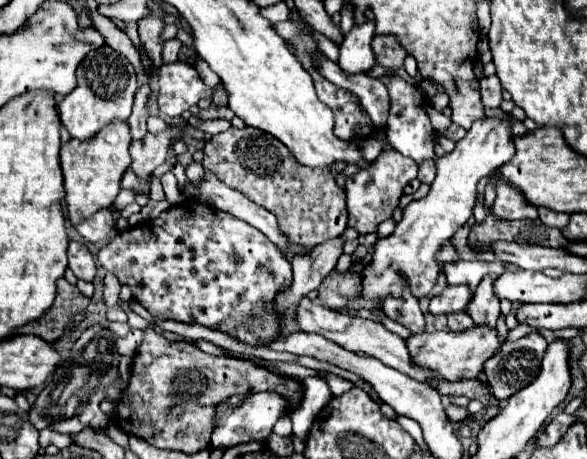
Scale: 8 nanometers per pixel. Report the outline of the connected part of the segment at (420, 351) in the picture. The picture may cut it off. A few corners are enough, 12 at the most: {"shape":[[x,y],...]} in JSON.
{"shape":[[498,331],[420,333],[412,361],[448,381],[476,379],[502,345]]}

